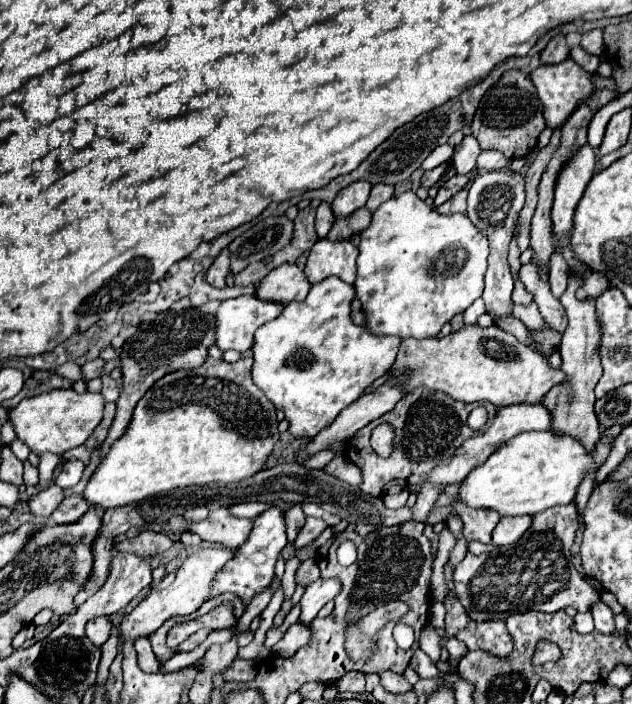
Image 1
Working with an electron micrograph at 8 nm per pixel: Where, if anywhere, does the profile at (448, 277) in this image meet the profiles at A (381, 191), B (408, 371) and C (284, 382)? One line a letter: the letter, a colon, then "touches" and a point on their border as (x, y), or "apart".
A: touches (382, 202)
B: touches (418, 338)
C: touches (381, 335)

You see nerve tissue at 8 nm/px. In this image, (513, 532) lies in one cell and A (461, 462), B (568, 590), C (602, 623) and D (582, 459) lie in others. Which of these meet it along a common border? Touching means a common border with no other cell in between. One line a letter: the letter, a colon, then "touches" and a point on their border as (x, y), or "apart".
A: apart
B: touches (520, 538)
C: apart
D: touches (517, 515)

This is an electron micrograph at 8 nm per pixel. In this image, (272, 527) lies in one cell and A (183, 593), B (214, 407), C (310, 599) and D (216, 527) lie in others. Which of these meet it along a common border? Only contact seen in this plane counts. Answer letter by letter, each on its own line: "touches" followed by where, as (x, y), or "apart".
A: touches (220, 571)
B: apart
C: apart
D: touches (247, 537)

